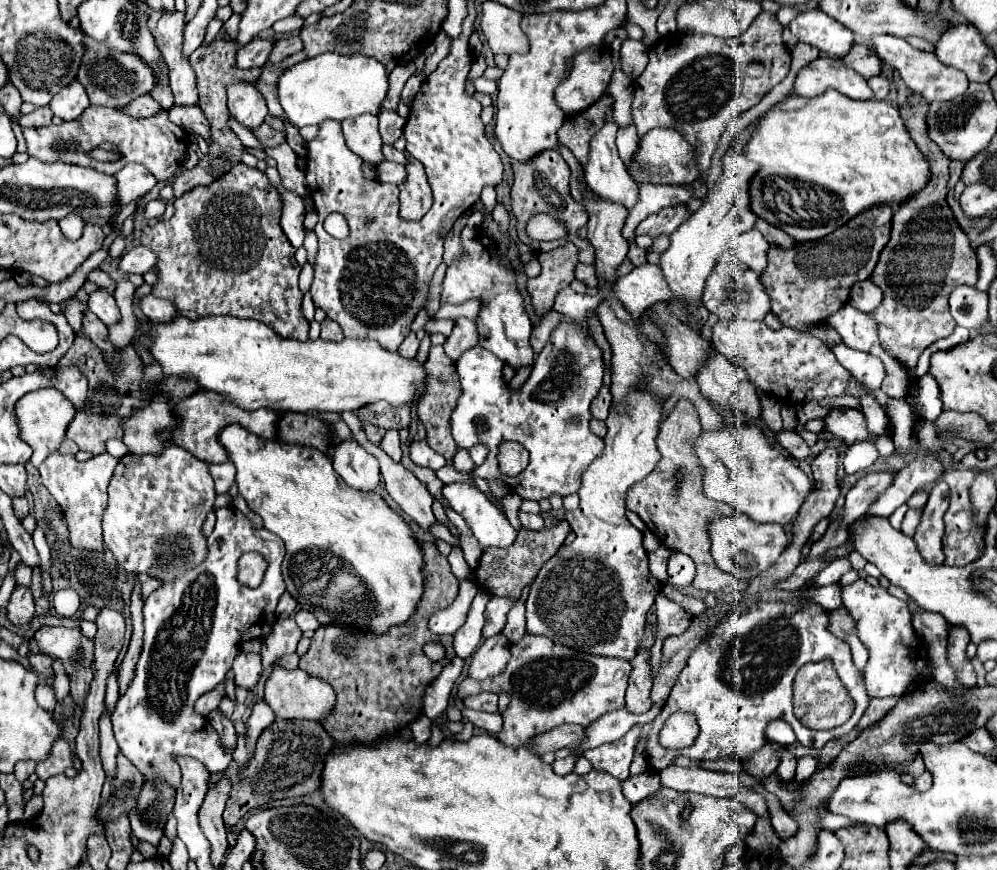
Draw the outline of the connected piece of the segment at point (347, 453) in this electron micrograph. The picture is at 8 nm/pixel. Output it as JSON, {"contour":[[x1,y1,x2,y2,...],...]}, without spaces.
{"contour":[[339,442,333,454,333,466,341,474,341,478,355,490,375,492,375,488,379,486,379,462,357,442]]}

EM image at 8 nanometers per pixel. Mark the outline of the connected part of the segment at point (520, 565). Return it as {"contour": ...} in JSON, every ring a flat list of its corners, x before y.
{"contour":[[561,520,553,528,543,528,543,530,521,528,517,540,509,548,485,548,481,558,479,558,479,564,477,564,477,576,475,576,477,578,477,588,485,590,491,596,519,600,523,588,535,580,541,566,551,556,557,554,559,546,563,544,569,530,571,528,569,528,569,524,565,520]]}

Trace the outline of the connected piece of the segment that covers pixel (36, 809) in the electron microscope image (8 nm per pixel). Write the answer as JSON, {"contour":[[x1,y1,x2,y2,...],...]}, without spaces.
{"contour":[[34,795,29,802,26,803,24,808,24,818,23,820,33,820,43,808,44,802,42,795]]}

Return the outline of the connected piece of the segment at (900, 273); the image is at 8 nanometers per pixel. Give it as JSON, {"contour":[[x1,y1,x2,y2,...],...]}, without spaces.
{"contour":[[917,96,917,100,913,100,913,116,909,116,909,108,905,106,901,106,899,112,911,138,929,162,929,180,925,188,909,196,895,210,891,240,881,252,881,260,871,276,871,282,875,282,885,294,883,304,873,312,879,324,881,344,907,366,915,366,929,344,953,332,955,320,949,312,947,298,961,284,975,286,979,266,975,250,969,246,967,236,957,226,953,212,945,202,949,160,937,144,925,136,925,104,927,100]]}

